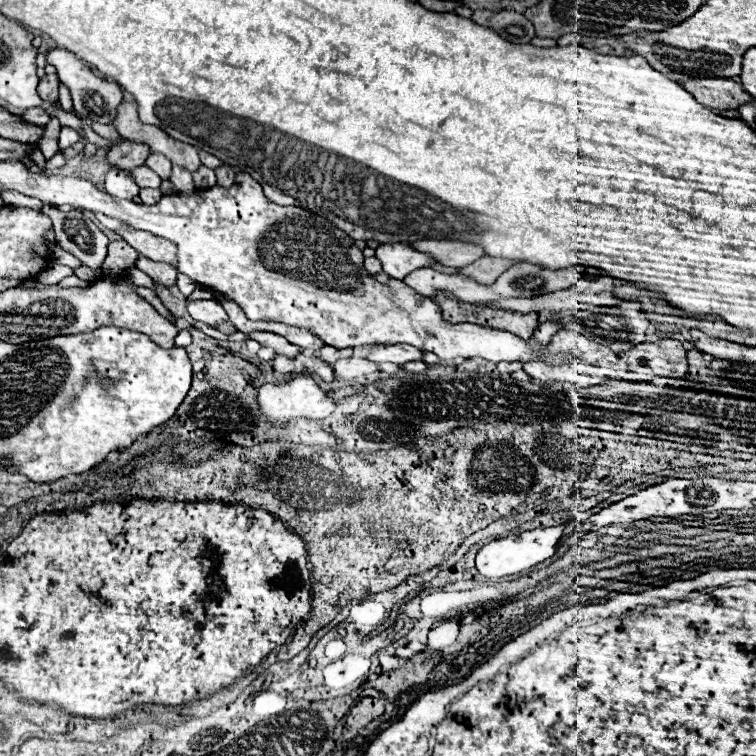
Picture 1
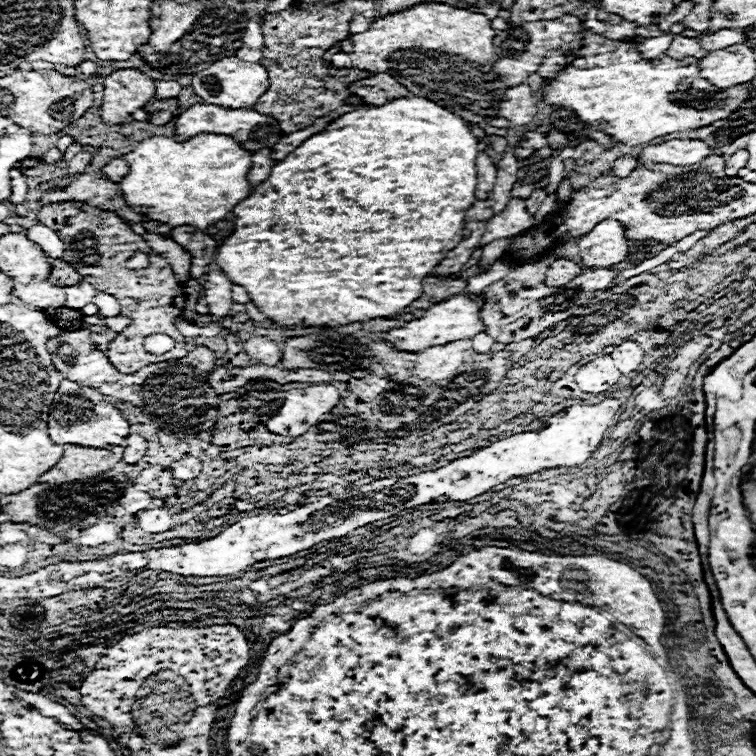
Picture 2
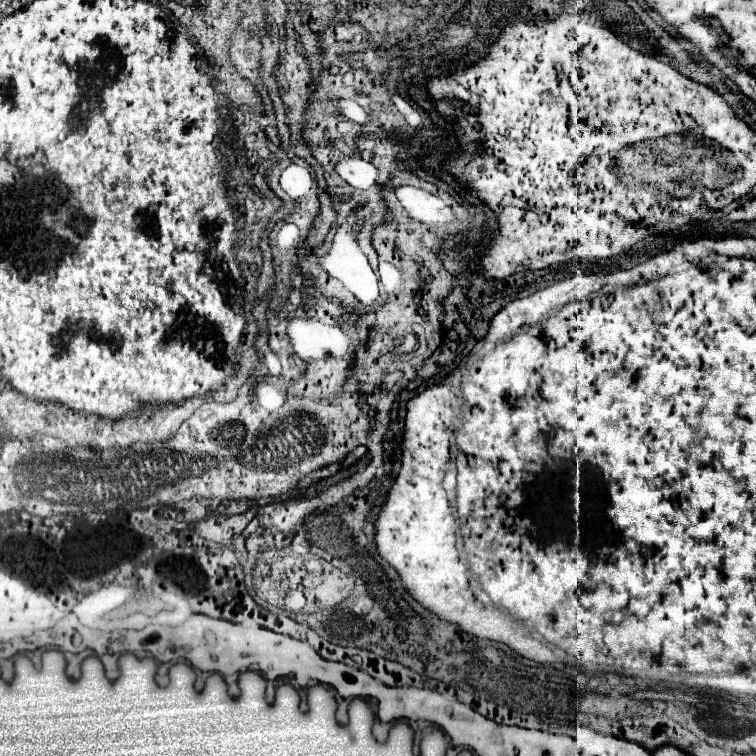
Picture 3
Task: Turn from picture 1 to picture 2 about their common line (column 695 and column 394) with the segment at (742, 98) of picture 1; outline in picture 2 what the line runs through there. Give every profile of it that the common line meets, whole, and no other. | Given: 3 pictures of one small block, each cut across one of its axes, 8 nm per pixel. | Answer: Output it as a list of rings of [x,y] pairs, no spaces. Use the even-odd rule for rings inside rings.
[[[386,72],[374,74],[370,78],[354,80],[354,82],[350,82],[348,88],[364,104],[384,104],[386,100],[392,100],[392,98],[398,98],[398,96],[408,96],[410,94],[400,82],[396,82],[396,78],[388,76]]]

